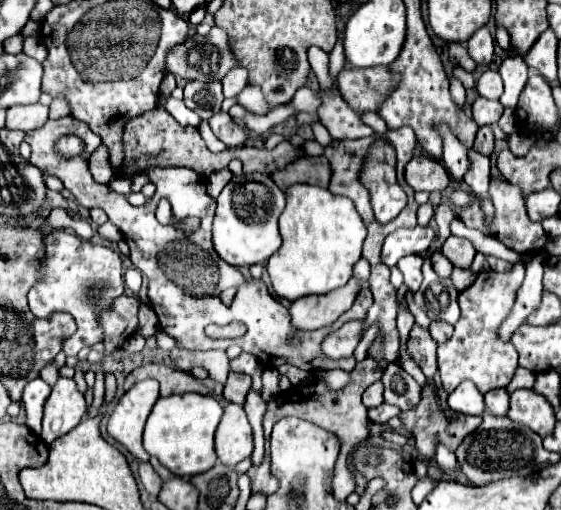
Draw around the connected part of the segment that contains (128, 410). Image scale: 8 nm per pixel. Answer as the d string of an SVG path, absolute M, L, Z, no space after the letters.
M143 380L137 382L129 392L121 396L113 414L109 416L107 432L113 440L123 444L137 460L147 462L149 454L143 448L141 436L145 420L159 398L159 382Z

